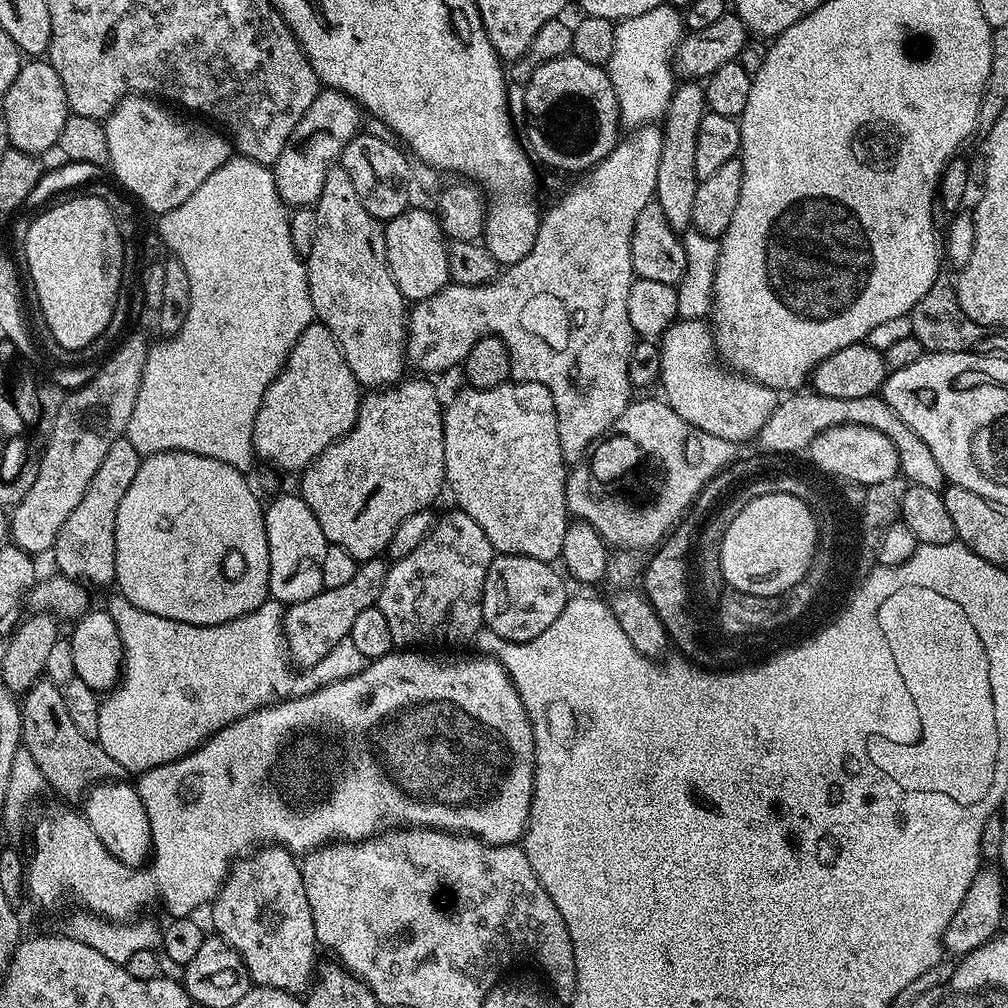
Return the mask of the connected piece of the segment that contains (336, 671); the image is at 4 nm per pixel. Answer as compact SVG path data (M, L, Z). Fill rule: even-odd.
M113 594L106 604L114 626L118 626L118 638L122 640L124 667L120 683L107 693L98 714L98 734L95 739L124 767L125 773L148 772L163 764L174 762L190 754L207 742L218 730L230 726L238 718L256 712L273 699L305 696L322 686L345 680L358 674L369 664L352 640L343 640L316 664L297 670L290 663L288 645L284 642L282 621L285 609L271 598L259 604L250 614L222 622L214 626L198 626L186 622L174 622L170 618L158 618L146 610L138 610L134 602L119 594Z

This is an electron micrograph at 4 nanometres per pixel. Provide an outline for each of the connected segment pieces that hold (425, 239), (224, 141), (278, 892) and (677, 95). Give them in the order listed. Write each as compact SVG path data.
M409 207L402 214L384 224L386 238L386 262L394 278L394 286L404 295L405 301L425 300L450 282L448 261L449 241L440 229L435 211L428 208Z
M124 94L116 109L103 121L106 146L110 146L108 164L116 175L115 183L155 214L182 206L182 202L186 202L186 198L190 198L190 194L194 194L194 190L198 190L198 186L234 152L229 137L215 127L191 124L163 107L167 108L147 95Z
M260 846L251 854L245 855L243 858L237 860L236 863L232 865L232 869L228 871L228 877L224 880L224 885L220 887L220 893L218 893L216 899L212 901L210 911L212 911L212 924L216 927L213 928L215 935L221 936L221 938L239 954L242 962L246 966L248 975L252 977L253 985L270 986L271 988L278 988L297 994L304 994L309 991L314 979L314 973L318 967L318 959L316 960L318 945L316 943L316 935L314 934L314 918L310 914L310 902L306 902L306 886L302 882L300 864L293 853L279 846Z
M680 82L676 85L668 109L662 117L664 141L662 142L662 159L658 162L658 182L654 202L662 206L666 222L678 234L683 234L692 227L694 218L694 194L698 194L700 179L694 170L695 142L698 142L698 126L702 123L704 113L708 111L703 83Z

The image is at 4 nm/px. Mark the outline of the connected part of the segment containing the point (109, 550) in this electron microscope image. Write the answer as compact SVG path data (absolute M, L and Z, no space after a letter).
M127 438L116 440L114 446L110 446L94 478L90 478L90 486L86 486L82 502L78 502L78 506L74 506L74 510L66 517L66 522L62 522L62 530L58 530L58 538L50 549L50 556L56 559L55 571L59 575L68 576L85 586L111 585L115 581L114 526L118 518L118 505L122 503L130 482L134 482L134 474L138 474L141 459L140 452L130 446Z

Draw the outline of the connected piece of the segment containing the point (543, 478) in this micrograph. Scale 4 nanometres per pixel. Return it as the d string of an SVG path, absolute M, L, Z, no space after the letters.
M521 380L519 382L509 382L502 386L494 386L490 390L465 387L463 391L458 393L449 404L447 401L446 407L443 409L444 461L446 462L444 478L447 491L449 493L452 491L452 496L456 499L455 507L459 511L470 514L470 518L474 518L474 522L478 522L478 526L482 526L482 534L486 534L486 538L490 538L493 553L518 554L519 556L529 556L530 558L538 558L549 562L559 561L562 538L566 538L566 530L570 523L570 513L566 502L566 482L568 481L570 468L562 454L562 446L558 438L556 407L550 390L546 390L546 386L542 386L538 382Z

